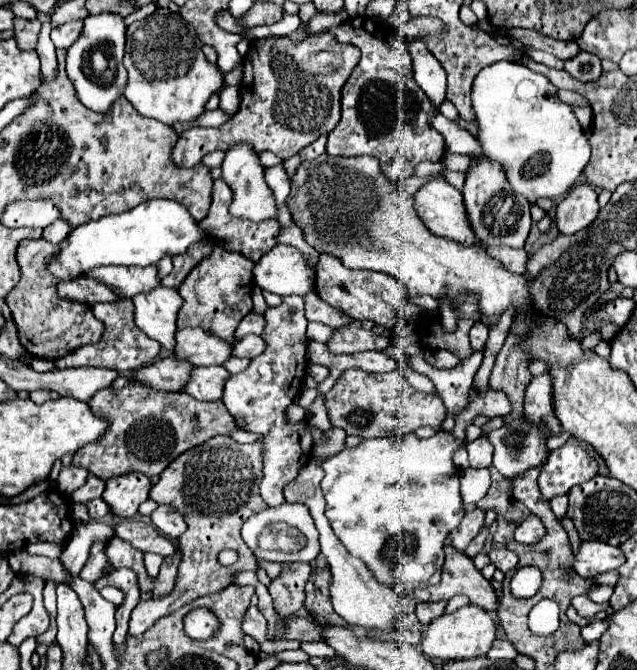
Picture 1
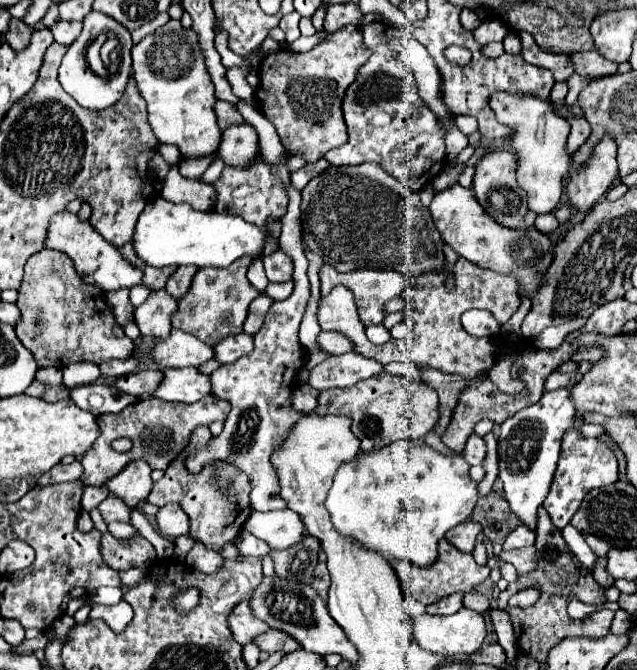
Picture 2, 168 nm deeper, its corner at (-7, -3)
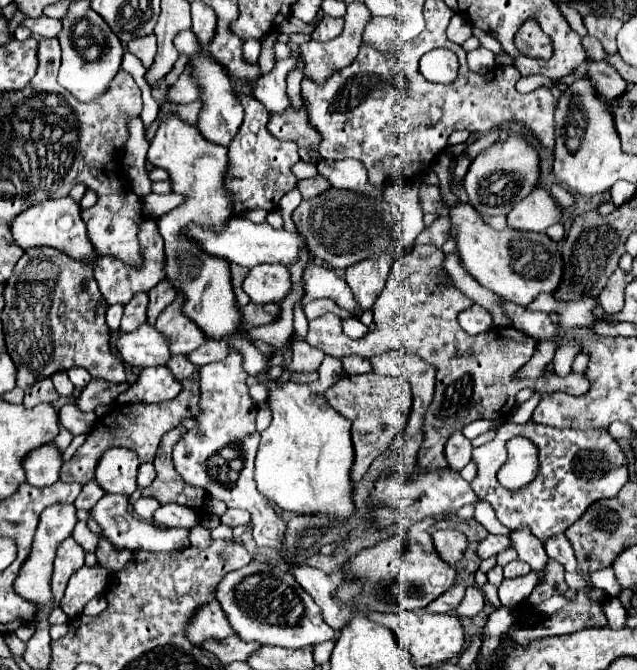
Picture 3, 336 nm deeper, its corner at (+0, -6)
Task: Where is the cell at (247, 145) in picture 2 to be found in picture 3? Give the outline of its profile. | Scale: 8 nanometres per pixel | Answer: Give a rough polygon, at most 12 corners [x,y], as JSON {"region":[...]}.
{"region":[[194,55],[204,107],[198,129],[218,145],[236,137],[244,109],[222,67]]}

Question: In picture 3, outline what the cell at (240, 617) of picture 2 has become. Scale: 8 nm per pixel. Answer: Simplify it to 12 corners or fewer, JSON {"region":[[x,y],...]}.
{"region":[[210,601],[190,621],[194,645],[234,635],[220,603]]}

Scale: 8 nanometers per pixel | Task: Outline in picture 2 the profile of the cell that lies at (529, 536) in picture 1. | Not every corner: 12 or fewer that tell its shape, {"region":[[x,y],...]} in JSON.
{"region":[[517,526],[503,542],[503,550],[535,544],[533,532]]}

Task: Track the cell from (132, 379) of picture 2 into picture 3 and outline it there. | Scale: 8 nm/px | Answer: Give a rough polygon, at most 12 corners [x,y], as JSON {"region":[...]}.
{"region":[[92,379],[76,399],[82,411],[112,403],[132,383]]}

